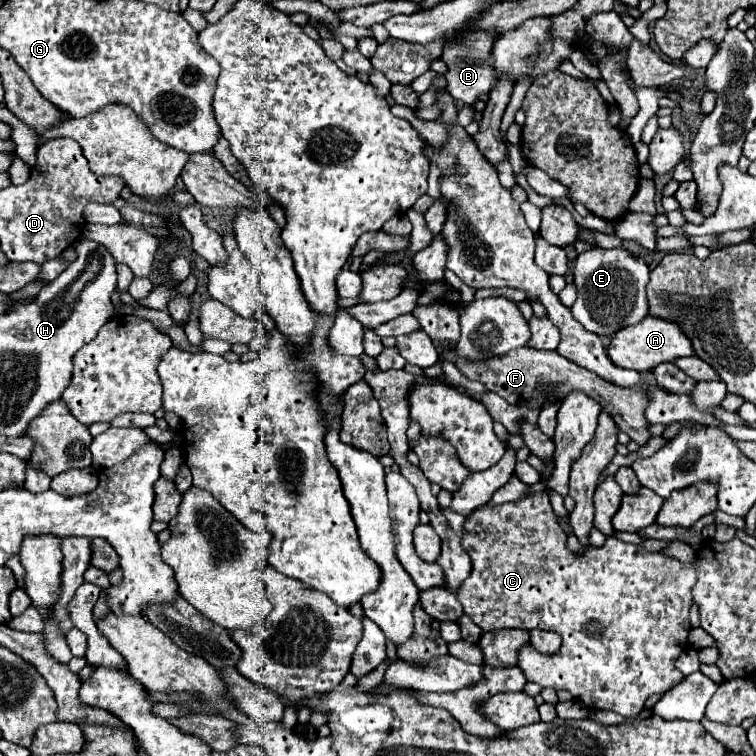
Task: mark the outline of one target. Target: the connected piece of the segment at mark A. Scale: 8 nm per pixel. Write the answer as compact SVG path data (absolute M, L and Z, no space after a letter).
M650 314L636 326L628 326L624 330L620 330L608 348L608 354L612 358L612 362L620 368L628 368L628 370L654 370L658 364L662 362L674 362L676 358L684 358L684 356L692 356L692 344L686 338L686 334L680 330L678 324L662 320L662 318L652 318Z

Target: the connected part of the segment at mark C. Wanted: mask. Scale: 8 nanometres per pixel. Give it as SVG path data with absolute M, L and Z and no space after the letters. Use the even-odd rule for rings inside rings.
M538 492L526 500L518 500L518 502L506 502L500 506L480 506L478 510L472 512L472 532L464 530L462 536L462 546L466 548L466 552L472 558L472 574L462 582L462 586L458 588L456 596L464 606L464 614L470 616L474 620L476 626L480 626L484 632L494 632L494 630L502 630L505 628L518 629L542 629L554 630L562 636L562 646L558 652L554 654L540 654L534 650L534 646L524 646L520 648L520 660L516 662L516 666L520 670L524 670L526 680L540 684L542 688L554 688L554 690L568 690L574 698L578 698L580 702L584 702L588 708L600 708L600 710L612 710L624 718L634 718L642 712L644 702L652 696L652 694L664 694L666 690L670 690L674 684L678 684L684 676L682 672L678 672L674 668L674 658L678 654L684 652L684 648L688 646L688 634L690 634L690 620L688 620L688 610L692 606L692 586L696 584L696 568L690 562L680 562L676 558L670 558L662 552L652 554L646 552L642 546L634 546L634 544L626 544L618 538L606 538L602 548L596 550L588 550L586 554L574 554L566 548L566 532L560 528L560 524L556 522L556 514L552 510L550 498L546 492Z

